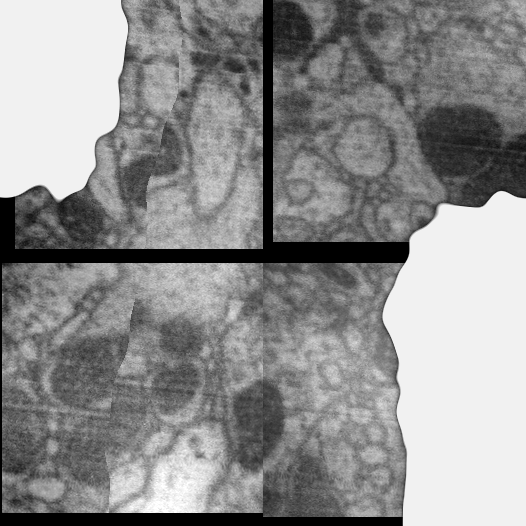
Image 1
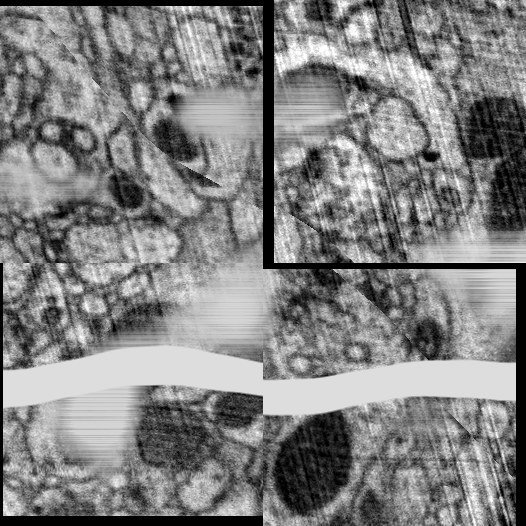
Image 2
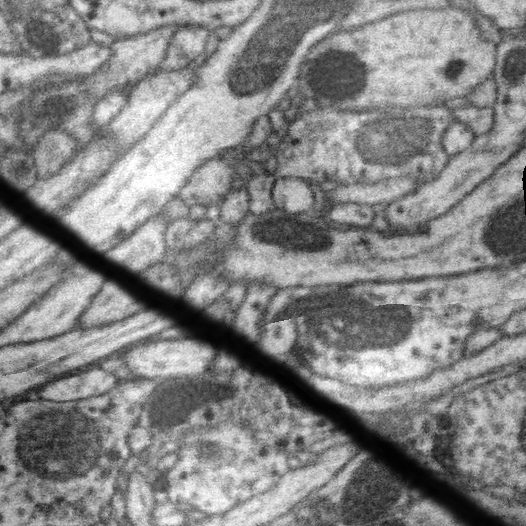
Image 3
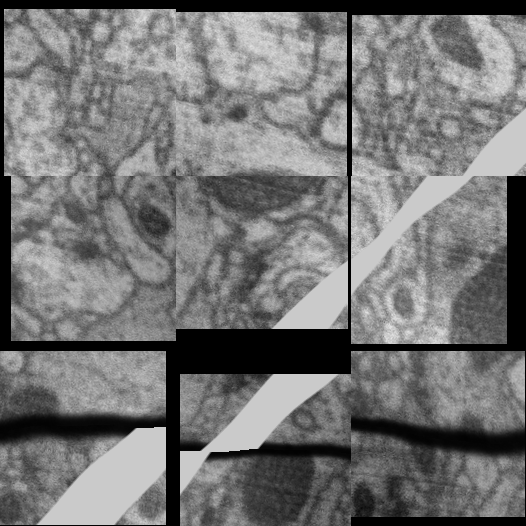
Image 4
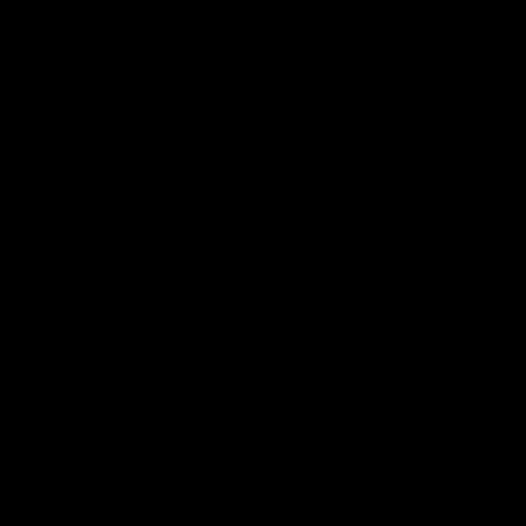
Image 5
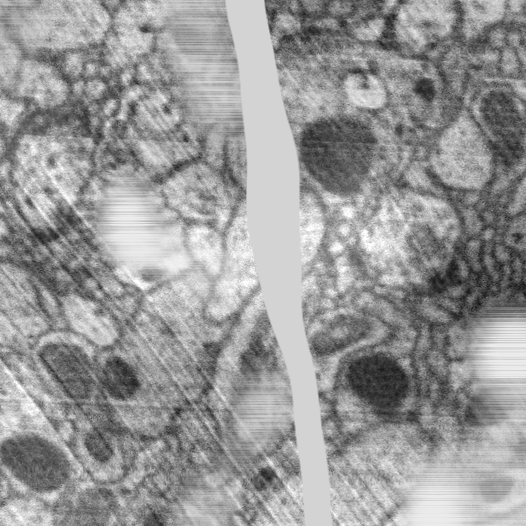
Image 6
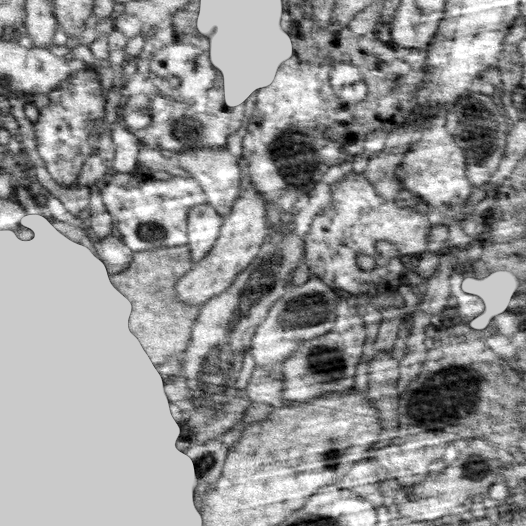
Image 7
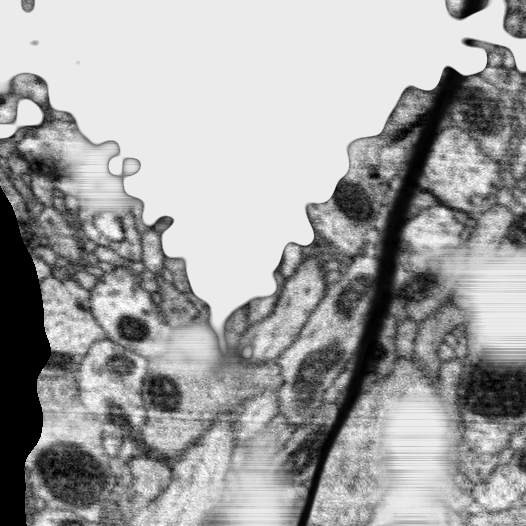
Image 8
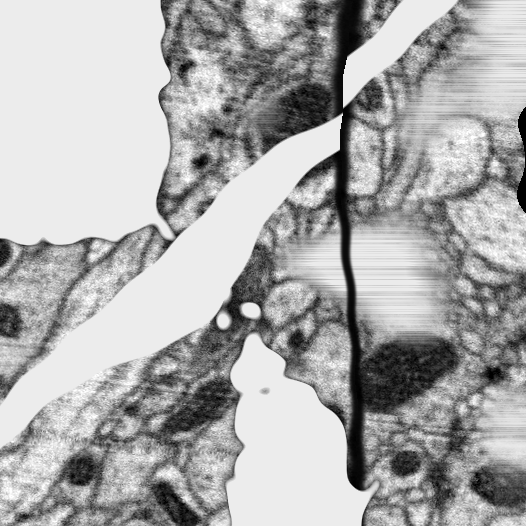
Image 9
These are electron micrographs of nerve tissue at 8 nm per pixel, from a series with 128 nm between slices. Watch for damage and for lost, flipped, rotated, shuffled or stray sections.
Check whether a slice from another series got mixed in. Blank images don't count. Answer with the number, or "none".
3

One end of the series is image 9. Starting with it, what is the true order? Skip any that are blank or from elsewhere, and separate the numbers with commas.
9, 8, 7, 6, 4, 2, 1

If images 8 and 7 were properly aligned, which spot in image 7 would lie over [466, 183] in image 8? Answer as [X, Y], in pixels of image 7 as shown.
[448, 190]

